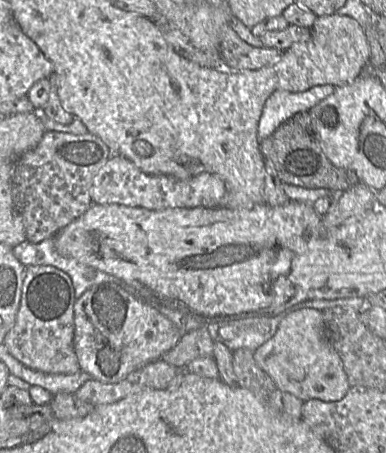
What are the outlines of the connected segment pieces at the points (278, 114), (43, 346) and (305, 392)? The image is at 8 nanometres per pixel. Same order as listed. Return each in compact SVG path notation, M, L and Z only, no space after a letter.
M331 84L314 86L303 92L274 91L266 100L258 123L259 140L270 136L294 114L309 111L323 99L332 95L336 87Z
M51 265L26 266L16 321L2 343L25 366L50 374L74 374L80 369L74 350L75 288L71 277Z
M301 308L286 313L275 334L253 354L256 364L271 377L277 388L303 402L309 399L338 401L351 388L341 357L328 339L321 310Z

